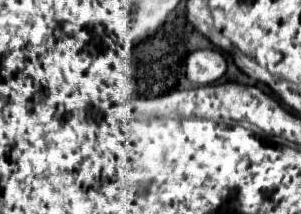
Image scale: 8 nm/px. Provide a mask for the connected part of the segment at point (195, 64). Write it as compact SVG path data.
M195 50L187 56L187 80L195 86L205 86L217 82L225 70L227 60L217 50Z

